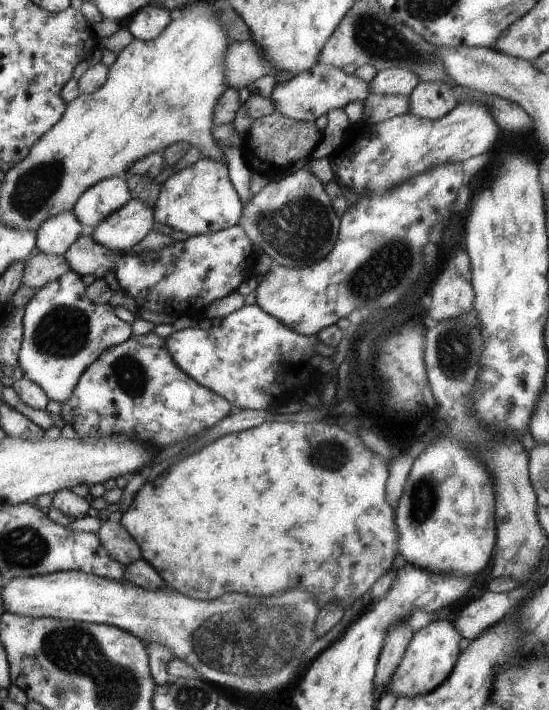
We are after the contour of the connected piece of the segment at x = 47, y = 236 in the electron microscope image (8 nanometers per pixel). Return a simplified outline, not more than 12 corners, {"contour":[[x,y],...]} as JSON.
{"contour":[[72,211],[48,217],[37,249],[65,255],[86,230]]}

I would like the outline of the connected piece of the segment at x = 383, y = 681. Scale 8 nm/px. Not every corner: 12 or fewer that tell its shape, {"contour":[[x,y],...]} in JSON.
{"contour":[[407,620],[386,637],[374,679],[385,690],[412,636]]}

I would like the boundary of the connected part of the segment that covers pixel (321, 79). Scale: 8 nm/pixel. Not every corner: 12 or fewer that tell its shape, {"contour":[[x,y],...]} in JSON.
{"contour":[[316,63],[269,98],[295,121],[315,121],[354,101],[370,84]]}

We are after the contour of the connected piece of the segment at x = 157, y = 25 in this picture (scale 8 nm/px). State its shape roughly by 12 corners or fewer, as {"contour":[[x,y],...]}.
{"contour":[[146,5],[127,21],[133,39],[152,40],[170,11]]}

